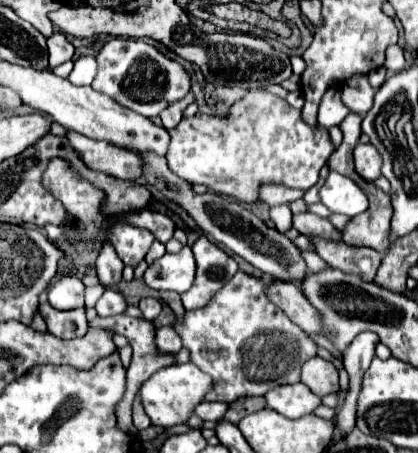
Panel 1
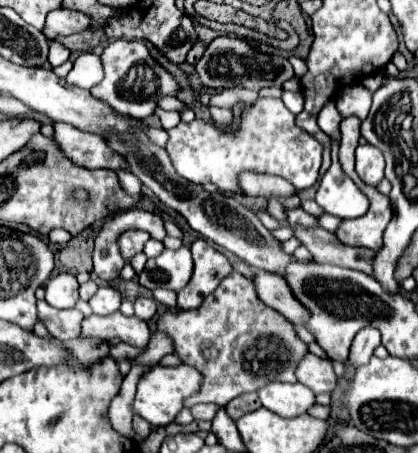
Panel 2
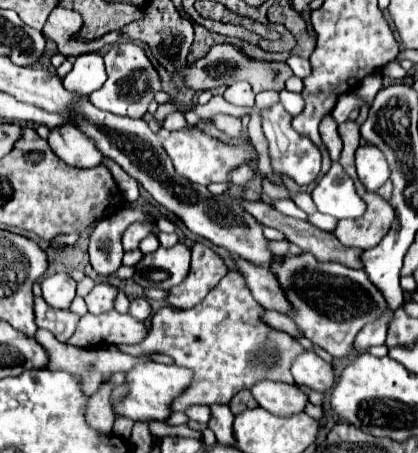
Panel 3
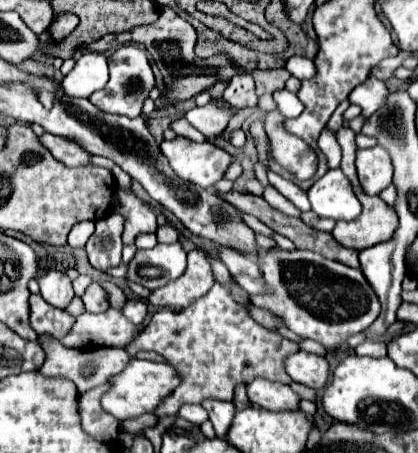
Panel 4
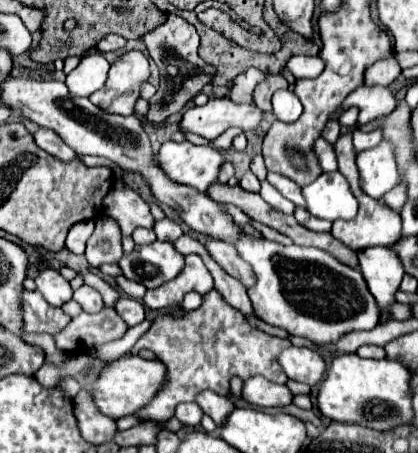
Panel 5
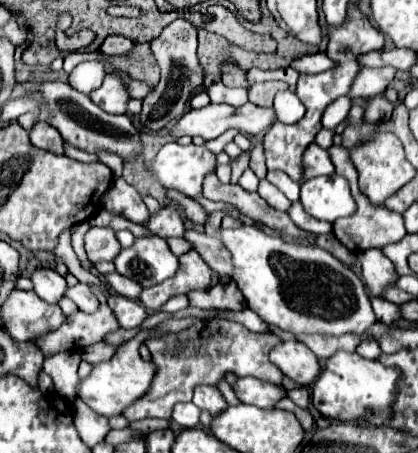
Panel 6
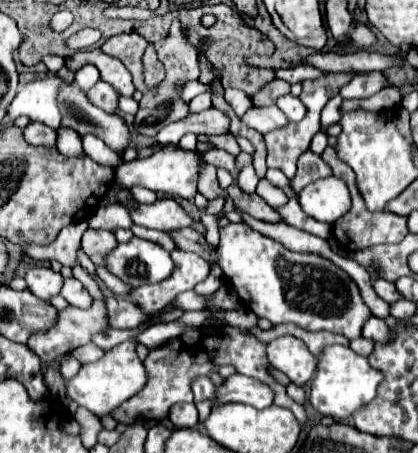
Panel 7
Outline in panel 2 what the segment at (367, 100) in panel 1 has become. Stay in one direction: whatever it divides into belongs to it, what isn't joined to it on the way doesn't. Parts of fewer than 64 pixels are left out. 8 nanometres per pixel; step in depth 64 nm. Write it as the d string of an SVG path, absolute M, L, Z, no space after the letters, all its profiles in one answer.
M362 84L348 86L336 96L336 108L342 118L348 118L354 112L360 112L360 120L364 120L368 116L370 104L372 104L372 94Z

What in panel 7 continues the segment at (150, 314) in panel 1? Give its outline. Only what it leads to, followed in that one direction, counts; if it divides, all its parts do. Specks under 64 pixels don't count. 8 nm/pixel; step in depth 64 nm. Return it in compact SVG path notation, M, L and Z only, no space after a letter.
M110 296L106 298L106 312L108 312L108 326L110 328L122 328L130 330L140 326L146 316L140 312L140 308L128 300L126 296Z

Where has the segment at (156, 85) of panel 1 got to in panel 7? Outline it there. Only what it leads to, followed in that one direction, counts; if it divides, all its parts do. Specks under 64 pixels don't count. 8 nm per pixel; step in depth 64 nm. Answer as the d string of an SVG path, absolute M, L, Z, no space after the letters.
M100 80L100 82L96 82L90 90L86 90L84 92L86 96L88 96L88 100L90 100L90 104L94 104L96 108L100 108L100 110L104 110L104 112L116 112L116 108L118 108L118 92L108 84L108 82L104 82L104 80Z

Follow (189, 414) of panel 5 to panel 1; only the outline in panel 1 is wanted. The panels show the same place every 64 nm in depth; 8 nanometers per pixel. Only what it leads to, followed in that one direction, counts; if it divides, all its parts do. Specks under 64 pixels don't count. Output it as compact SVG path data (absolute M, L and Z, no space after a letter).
M200 402L194 412L202 420L214 420L216 422L216 420L220 420L224 416L226 408L228 408L228 404L222 404L222 402Z

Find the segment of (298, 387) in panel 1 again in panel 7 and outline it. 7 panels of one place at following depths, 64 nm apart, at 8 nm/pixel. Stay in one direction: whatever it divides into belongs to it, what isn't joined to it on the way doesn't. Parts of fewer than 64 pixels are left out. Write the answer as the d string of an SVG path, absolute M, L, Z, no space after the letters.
M232 374L220 386L214 388L214 400L196 402L196 408L200 412L200 422L204 422L208 412L212 410L212 404L244 402L260 410L260 408L268 408L272 404L272 398L274 398L274 392L264 382L244 374Z

